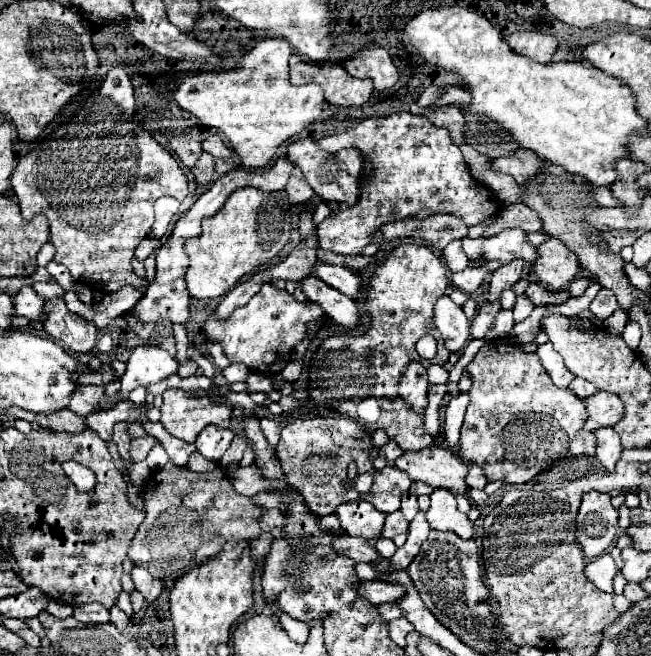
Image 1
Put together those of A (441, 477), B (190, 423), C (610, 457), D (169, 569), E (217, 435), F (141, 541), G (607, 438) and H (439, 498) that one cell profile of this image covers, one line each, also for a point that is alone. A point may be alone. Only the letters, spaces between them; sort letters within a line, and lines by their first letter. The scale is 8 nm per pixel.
A
B
C G
D F
E
H

